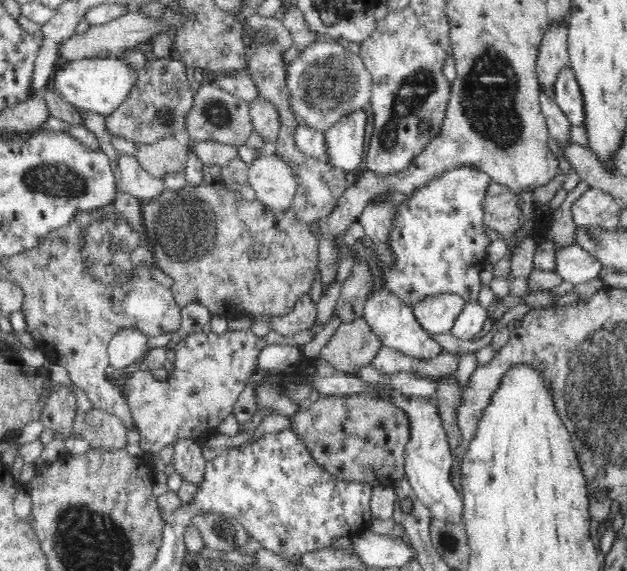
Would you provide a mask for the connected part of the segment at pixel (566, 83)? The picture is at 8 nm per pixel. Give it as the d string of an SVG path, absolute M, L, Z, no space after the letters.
M564 66L555 83L556 103L573 125L584 125L586 102L574 70Z

